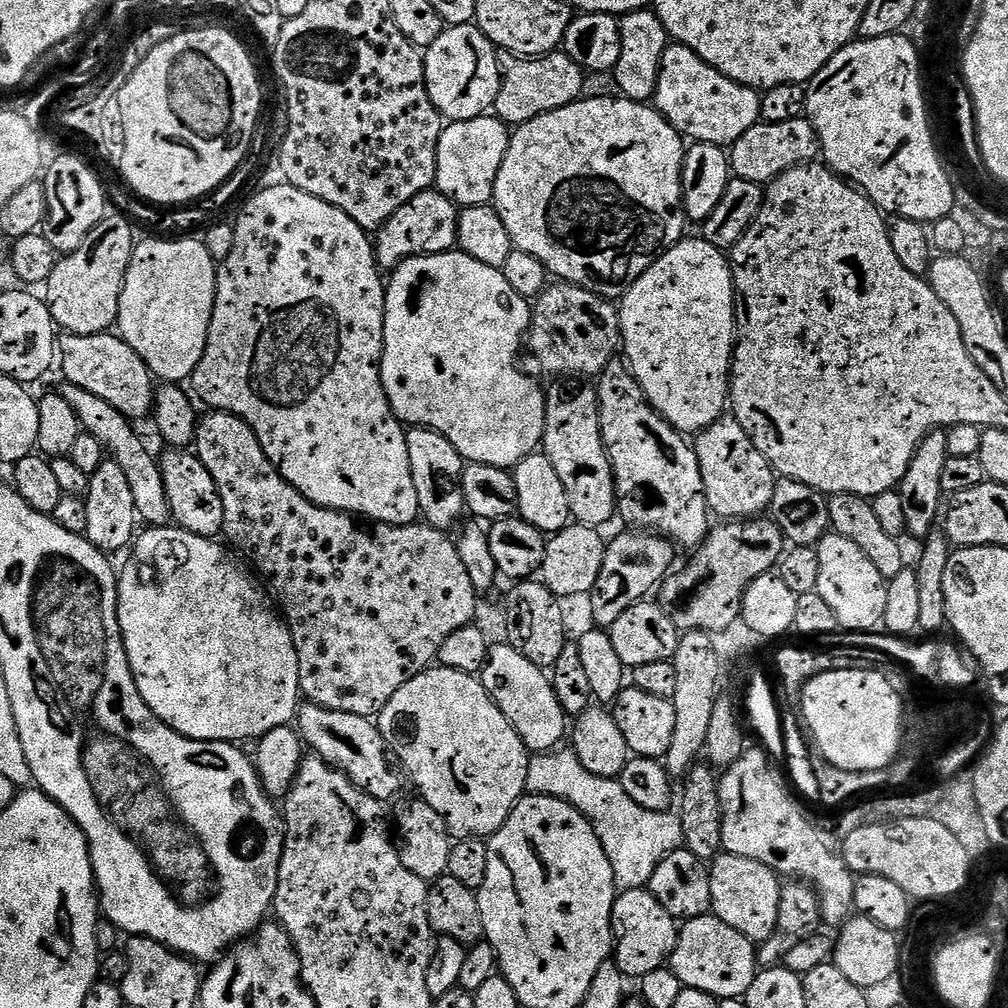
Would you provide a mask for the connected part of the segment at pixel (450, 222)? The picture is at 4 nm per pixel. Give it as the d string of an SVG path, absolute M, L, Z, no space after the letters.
M429 190L410 198L410 202L406 202L402 210L390 214L380 231L375 233L376 263L381 269L391 270L415 256L437 256L453 251L457 247L459 217L458 205L438 191Z

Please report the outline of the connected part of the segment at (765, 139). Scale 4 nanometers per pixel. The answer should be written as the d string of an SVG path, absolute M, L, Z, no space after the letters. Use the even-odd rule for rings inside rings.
M807 118L773 124L761 122L750 126L750 130L746 130L738 142L730 145L730 172L737 180L767 186L786 170L796 168L799 164L813 163L819 156L820 139Z

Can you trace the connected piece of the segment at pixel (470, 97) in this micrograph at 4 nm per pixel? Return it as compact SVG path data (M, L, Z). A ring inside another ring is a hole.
M453 24L423 53L424 77L430 98L445 121L485 115L495 105L500 89L500 58L495 44L471 24Z

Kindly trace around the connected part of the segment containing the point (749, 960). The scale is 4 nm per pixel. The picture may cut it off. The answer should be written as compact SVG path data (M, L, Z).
M715 914L685 920L679 925L680 937L670 961L674 974L684 987L702 990L717 1000L739 1000L750 990L758 971L758 948L750 938L726 926Z

